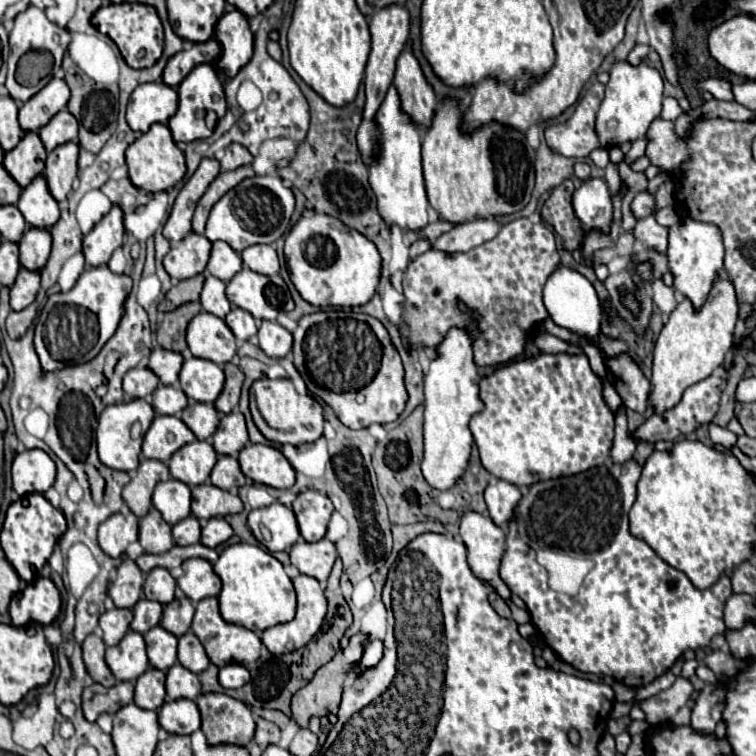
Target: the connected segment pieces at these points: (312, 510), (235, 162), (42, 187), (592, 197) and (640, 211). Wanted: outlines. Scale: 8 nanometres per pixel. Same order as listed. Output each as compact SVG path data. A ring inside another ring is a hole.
M313 489L299 493L293 501L293 511L305 541L319 541L325 537L333 513L333 503L327 495Z
M231 143L225 149L225 155L223 155L223 159L219 163L221 163L223 171L231 171L231 169L237 169L241 165L251 165L251 161L253 161L253 155L243 145Z
M35 177L31 185L23 189L17 207L31 227L49 229L53 223L59 221L57 201L49 193L43 177Z
M589 177L573 193L573 209L585 229L597 229L603 235L609 235L613 225L613 205L605 181Z
M641 191L635 195L633 203L631 203L631 211L637 219L641 217L649 217L655 211L655 197L649 191Z

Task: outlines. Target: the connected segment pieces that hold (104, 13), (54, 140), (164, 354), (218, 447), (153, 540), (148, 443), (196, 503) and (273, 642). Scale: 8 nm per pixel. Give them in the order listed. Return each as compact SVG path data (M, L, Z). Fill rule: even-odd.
M109 3L105 7L101 7L91 23L107 37L111 37L115 41L115 45L119 47L123 59L127 61L129 67L135 69L143 69L143 67L153 67L153 63L157 63L157 59L161 57L163 51L163 27L161 21L157 17L157 11L149 5L139 5L139 3ZM141 51L145 51L145 55L141 57Z
M63 109L49 121L49 125L45 125L39 131L39 137L47 153L51 153L55 147L63 143L69 143L69 141L75 143L77 141L77 119L67 109Z
M155 347L149 357L149 369L161 379L165 385L177 385L179 371L183 365L183 355L177 351L167 351L163 347Z
M239 409L225 415L213 435L213 447L221 455L237 457L237 453L247 445L249 435L245 427L245 417Z
M155 507L141 519L139 543L143 545L145 553L165 553L175 545L171 525L163 521Z
M157 415L145 433L143 455L167 463L179 447L191 441L195 441L195 435L179 417Z
M203 483L191 489L191 511L199 521L207 521L217 515L233 515L243 511L243 503L237 495L219 489L211 483Z
M299 575L293 579L295 591L297 591L297 613L293 617L293 621L285 623L285 625L275 625L273 629L267 629L261 635L261 641L265 643L265 647L273 653L273 655L283 655L283 653L291 653L295 649L301 649L303 645L307 645L313 635L321 629L325 613L327 613L327 599L323 595L323 589L319 587L319 581L309 577L309 575Z

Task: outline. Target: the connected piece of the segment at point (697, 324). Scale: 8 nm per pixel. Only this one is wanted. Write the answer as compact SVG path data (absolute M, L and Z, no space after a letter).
M723 277L715 279L711 293L701 309L695 309L689 299L683 299L673 309L669 321L665 323L655 343L653 377L651 377L653 393L649 395L651 403L655 405L655 411L663 413L665 409L675 407L681 401L687 387L707 379L709 375L713 375L717 367L723 365L725 355L733 345L733 331L737 319L739 319L739 301L735 285Z

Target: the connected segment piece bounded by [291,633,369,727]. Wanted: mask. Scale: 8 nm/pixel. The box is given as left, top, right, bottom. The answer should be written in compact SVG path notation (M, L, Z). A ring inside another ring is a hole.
M357 633L351 637L349 641L349 647L339 651L327 665L323 665L315 677L309 681L309 685L305 685L305 689L299 689L295 695L293 695L293 701L291 701L291 711L293 711L293 719L301 725L301 727L309 727L309 719L311 717L325 717L329 713L337 713L339 711L339 703L341 703L341 693L343 693L343 683L347 677L355 675L357 671L357 665L363 657L363 651L365 651L365 645L369 643L369 635L365 633Z

